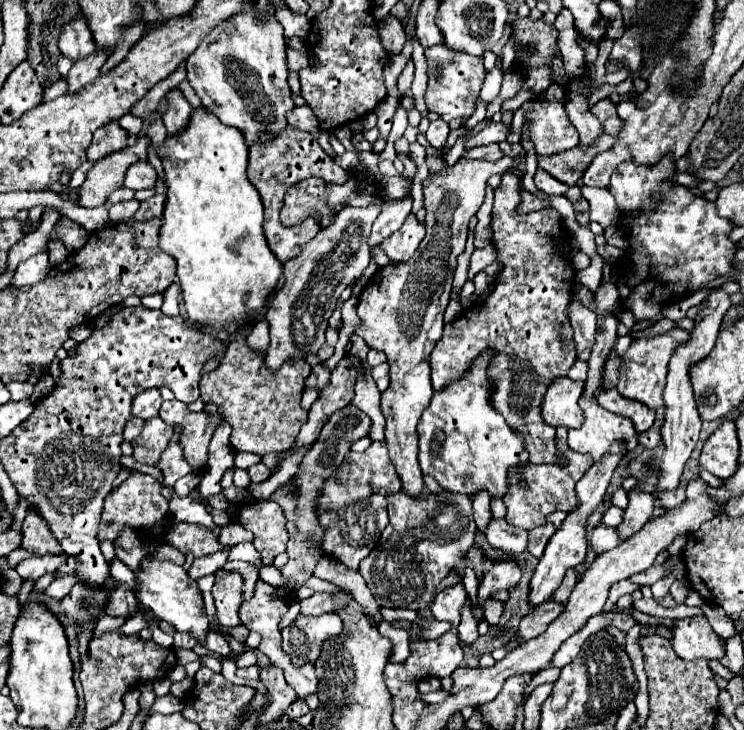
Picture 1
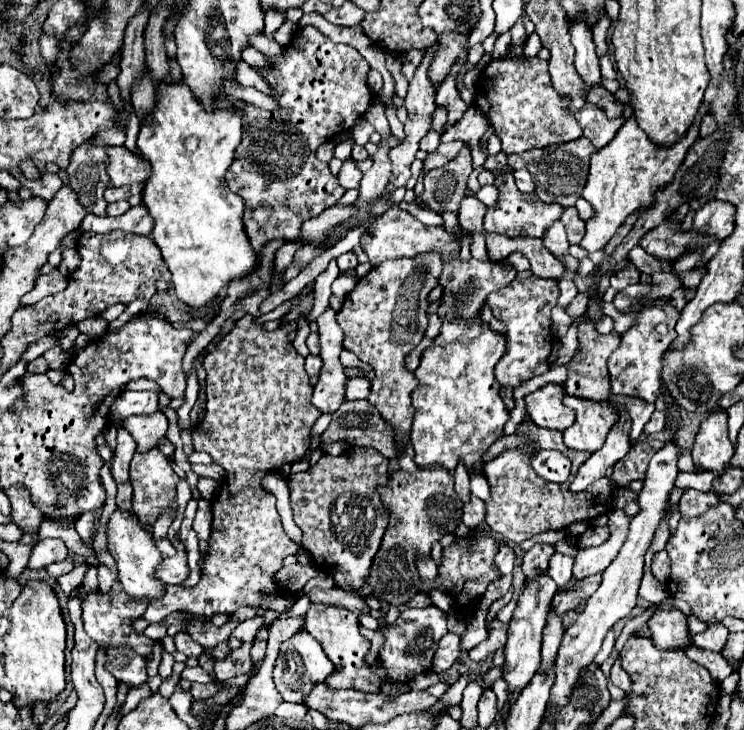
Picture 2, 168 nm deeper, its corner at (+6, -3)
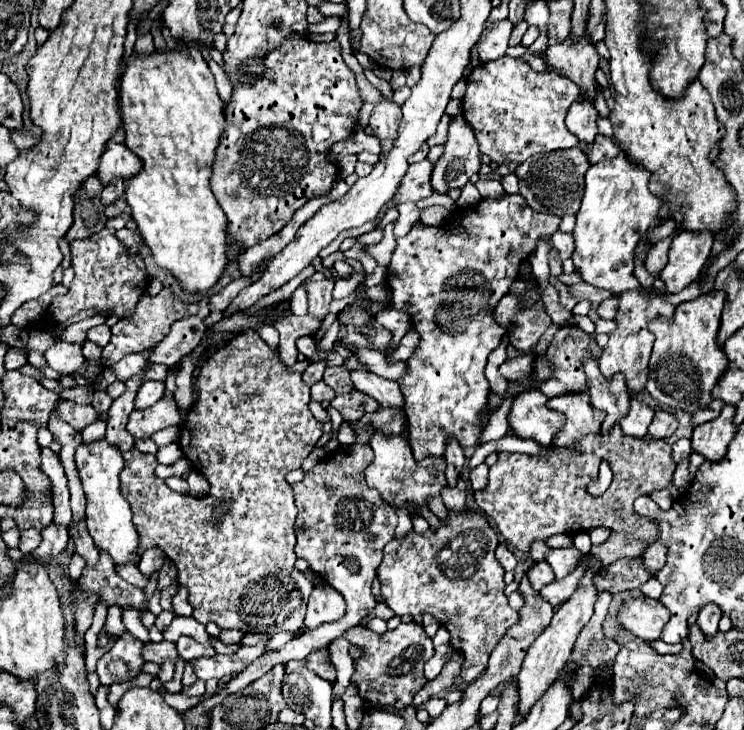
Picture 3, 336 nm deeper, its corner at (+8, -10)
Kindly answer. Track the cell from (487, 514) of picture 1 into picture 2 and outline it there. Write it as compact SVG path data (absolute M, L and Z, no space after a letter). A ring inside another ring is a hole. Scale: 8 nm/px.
M462 462L454 470L454 478L456 478L456 494L458 494L458 498L462 502L466 502L468 496L470 496L470 476L468 476L468 470L466 470L466 466Z

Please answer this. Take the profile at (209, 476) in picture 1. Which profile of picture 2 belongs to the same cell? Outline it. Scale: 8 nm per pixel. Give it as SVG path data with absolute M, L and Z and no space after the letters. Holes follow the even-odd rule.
M198 478L198 484L196 484L196 488L198 488L198 492L200 492L200 496L202 498L206 498L206 500L214 500L214 496L218 494L218 480L212 480L212 478Z

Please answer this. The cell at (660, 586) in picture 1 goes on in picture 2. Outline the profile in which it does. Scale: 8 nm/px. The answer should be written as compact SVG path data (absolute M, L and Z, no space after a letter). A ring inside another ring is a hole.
M666 550L654 552L654 560L652 560L652 574L658 582L666 582L670 576L670 558L666 556Z

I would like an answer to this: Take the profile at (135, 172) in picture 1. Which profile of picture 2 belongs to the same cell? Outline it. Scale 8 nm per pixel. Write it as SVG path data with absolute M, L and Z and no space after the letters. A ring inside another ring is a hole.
M126 146L106 148L106 154L106 172L112 186L142 186L150 176L150 162L144 156L130 152Z

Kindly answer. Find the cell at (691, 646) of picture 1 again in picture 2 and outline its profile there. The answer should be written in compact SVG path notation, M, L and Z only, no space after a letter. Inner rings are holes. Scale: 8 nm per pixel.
M668 602L656 606L654 614L648 618L648 628L652 644L656 648L668 650L668 648L684 648L686 644L690 644L686 616Z

